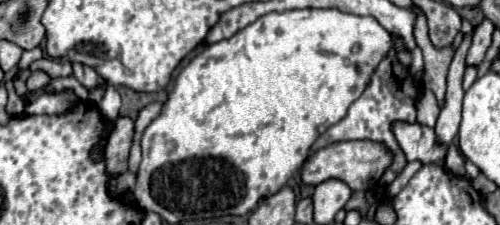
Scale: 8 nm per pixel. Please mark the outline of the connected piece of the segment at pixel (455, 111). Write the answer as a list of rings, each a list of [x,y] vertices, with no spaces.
[[[474,30],[470,32],[470,34],[466,34],[464,36],[464,40],[462,40],[462,44],[458,46],[458,50],[456,50],[456,54],[454,54],[454,60],[452,60],[452,64],[450,64],[450,72],[448,72],[448,90],[446,90],[446,104],[444,104],[444,108],[440,110],[440,116],[438,116],[438,122],[436,122],[436,132],[438,132],[438,138],[444,142],[444,144],[450,144],[452,142],[452,138],[458,134],[458,126],[460,126],[460,114],[462,114],[462,76],[464,76],[464,70],[466,70],[466,66],[464,66],[464,58],[466,58],[466,52],[468,52],[468,48],[470,48],[470,44],[472,44],[472,34],[474,34]]]

